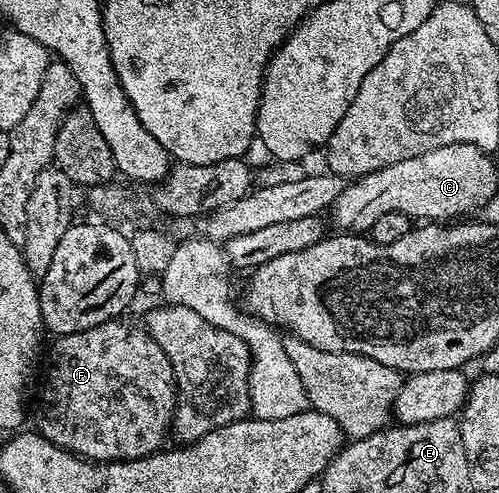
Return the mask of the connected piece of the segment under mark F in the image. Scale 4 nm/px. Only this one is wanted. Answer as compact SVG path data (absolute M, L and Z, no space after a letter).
M124 321L103 322L89 330L61 334L55 339L56 343L52 346L52 367L48 370L48 383L44 386L44 395L40 398L40 406L44 409L44 415L40 418L38 432L56 446L61 446L71 454L79 454L81 458L87 458L89 462L129 462L135 458L145 458L157 453L165 445L164 437L169 437L172 429L172 417L176 411L176 377L170 360L166 352L158 348L158 344L149 336L147 330L139 325L131 326L130 323Z

